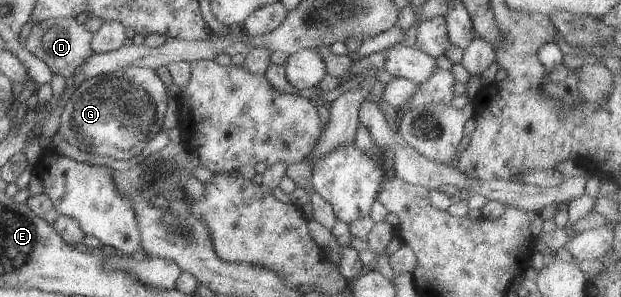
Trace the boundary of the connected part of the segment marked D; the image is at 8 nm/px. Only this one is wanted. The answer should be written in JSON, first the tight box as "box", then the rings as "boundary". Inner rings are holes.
{"box":[25,18,93,79],"boundary":[[[75,18],[46,19],[33,24],[25,46],[34,56],[44,60],[53,74],[60,74],[67,79],[92,56],[92,37],[93,34],[86,29],[86,25],[79,24]]]}

